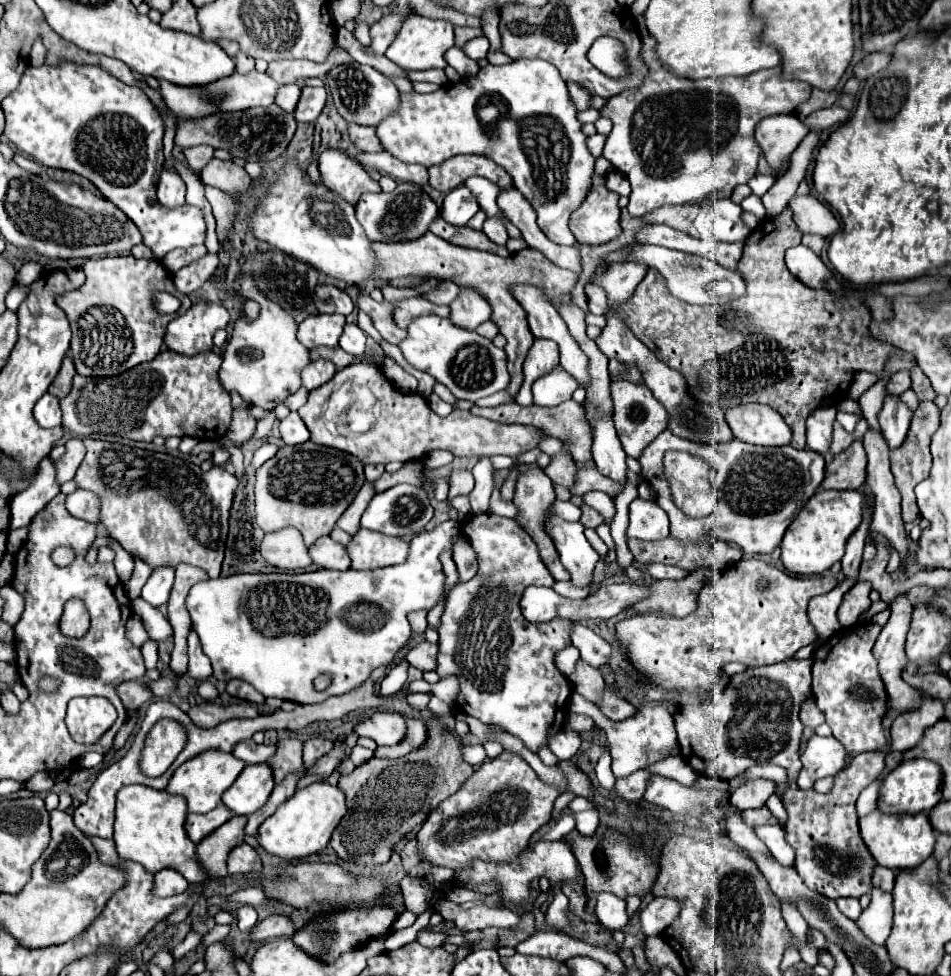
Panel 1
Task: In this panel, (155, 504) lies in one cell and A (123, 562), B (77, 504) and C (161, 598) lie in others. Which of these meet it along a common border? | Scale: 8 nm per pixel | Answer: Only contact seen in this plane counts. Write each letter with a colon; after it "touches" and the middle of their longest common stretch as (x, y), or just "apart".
A: touches (125, 549)
B: touches (97, 500)
C: touches (164, 566)

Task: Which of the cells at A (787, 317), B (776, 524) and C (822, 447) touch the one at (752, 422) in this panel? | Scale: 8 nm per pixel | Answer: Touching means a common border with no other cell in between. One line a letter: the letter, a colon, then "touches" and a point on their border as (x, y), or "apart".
A: touches (772, 409)
B: touches (758, 444)
C: apart

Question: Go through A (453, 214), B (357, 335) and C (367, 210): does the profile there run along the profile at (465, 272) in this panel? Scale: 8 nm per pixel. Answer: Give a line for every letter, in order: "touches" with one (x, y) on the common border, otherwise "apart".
A: apart
B: apart
C: touches (399, 241)

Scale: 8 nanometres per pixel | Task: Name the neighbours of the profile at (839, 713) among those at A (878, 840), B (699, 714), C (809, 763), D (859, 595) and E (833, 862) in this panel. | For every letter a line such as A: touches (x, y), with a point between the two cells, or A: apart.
A: apart
B: touches (811, 675)
C: touches (840, 743)
D: touches (849, 625)
E: touches (869, 751)

